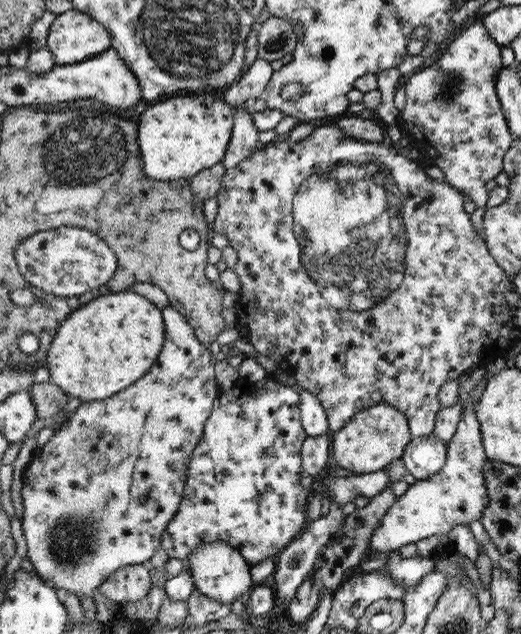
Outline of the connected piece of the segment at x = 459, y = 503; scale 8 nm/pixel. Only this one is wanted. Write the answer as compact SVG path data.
M472 367L459 376L459 403L465 407L462 409L463 413L456 432L447 442L445 465L430 478L417 480L392 504L392 508L384 514L379 528L374 530L370 538L371 556L399 550L401 546L417 543L438 533L448 534L456 524L469 526L470 522L480 520L480 516L488 508L490 499L486 477L483 475L487 454L484 454L485 448L482 448L482 425L471 401L471 394L479 386L485 373L484 368Z

